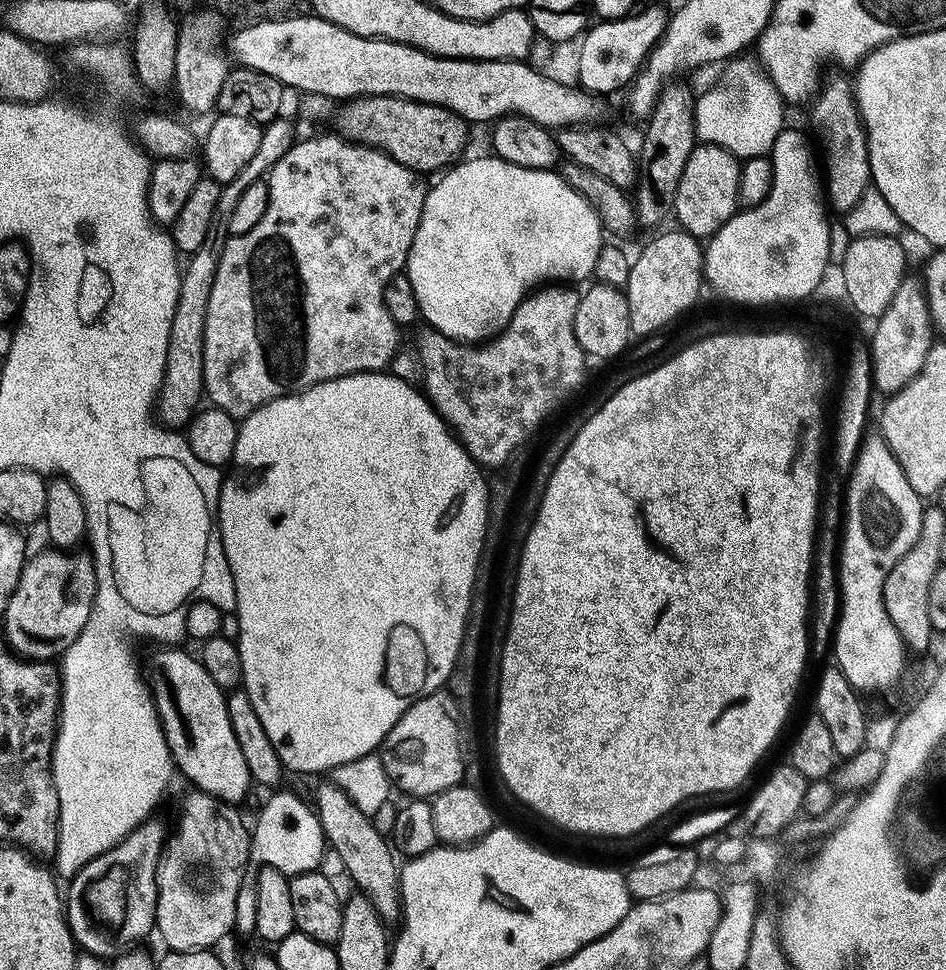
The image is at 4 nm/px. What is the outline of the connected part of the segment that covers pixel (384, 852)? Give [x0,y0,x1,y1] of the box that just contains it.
[314,782,402,925]

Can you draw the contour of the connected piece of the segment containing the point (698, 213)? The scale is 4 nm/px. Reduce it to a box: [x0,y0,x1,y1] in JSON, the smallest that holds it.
[673,143,741,238]

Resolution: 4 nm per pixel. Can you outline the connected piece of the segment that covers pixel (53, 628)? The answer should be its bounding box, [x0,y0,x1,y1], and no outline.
[2,550,96,662]

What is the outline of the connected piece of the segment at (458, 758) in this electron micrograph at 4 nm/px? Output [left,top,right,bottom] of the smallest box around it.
[378,690,466,798]

